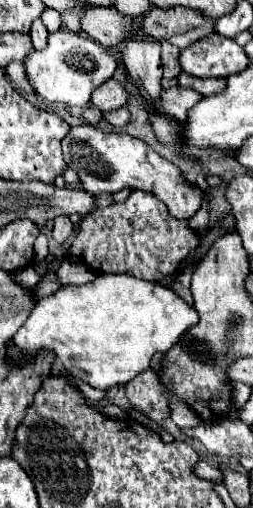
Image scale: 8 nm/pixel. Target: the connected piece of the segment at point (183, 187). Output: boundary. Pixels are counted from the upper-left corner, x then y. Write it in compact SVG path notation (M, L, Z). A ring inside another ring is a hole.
M83 123L71 127L61 145L67 167L77 171L81 187L95 195L117 193L125 187L153 191L167 205L169 213L177 219L189 219L201 207L203 191L197 185L189 185L189 181L173 163L157 155L151 145L137 137L123 133L105 133L89 123Z

